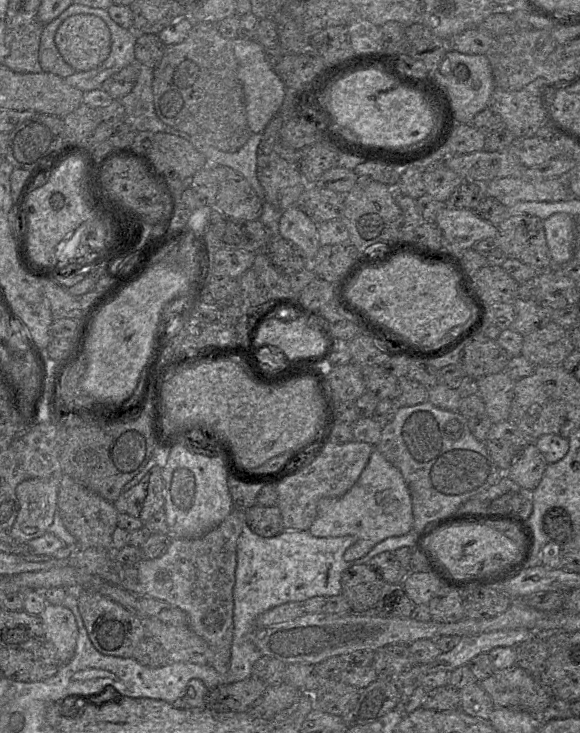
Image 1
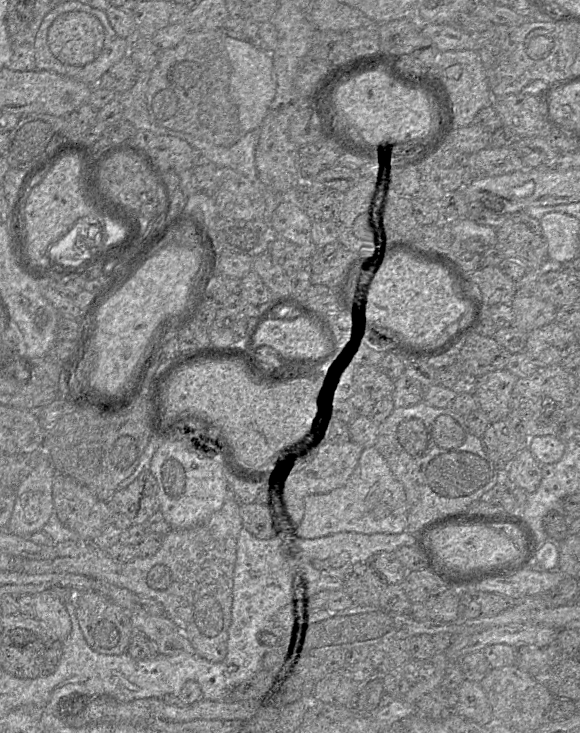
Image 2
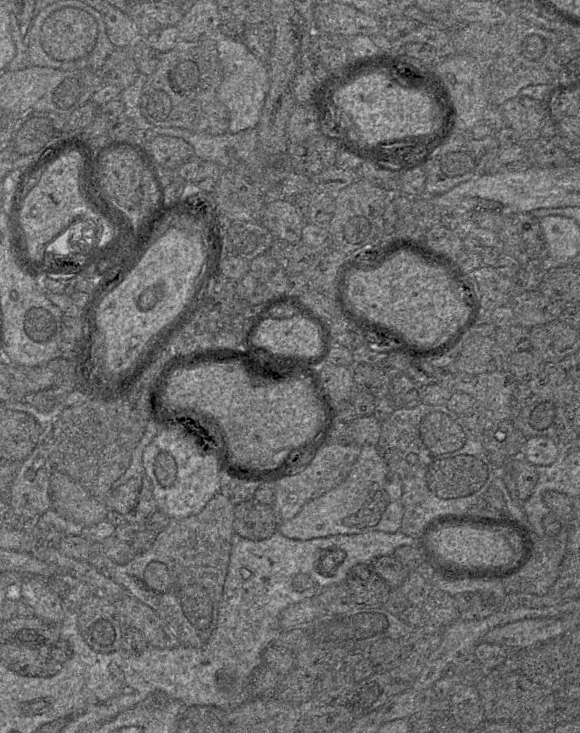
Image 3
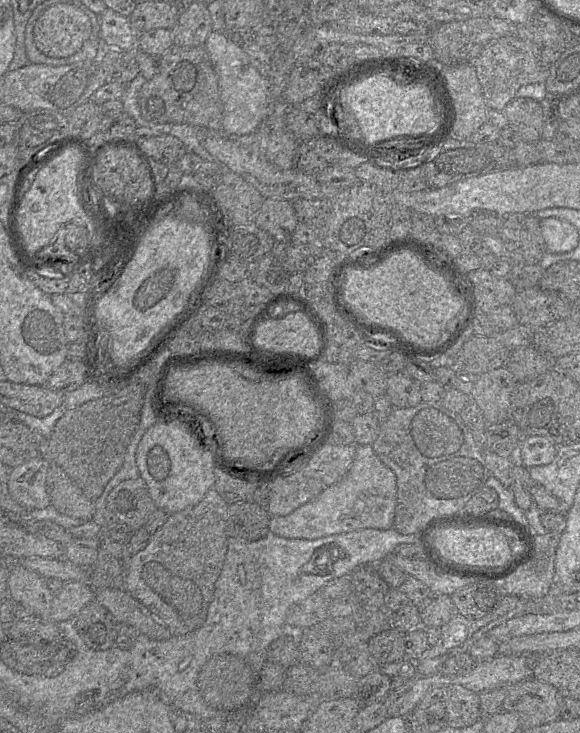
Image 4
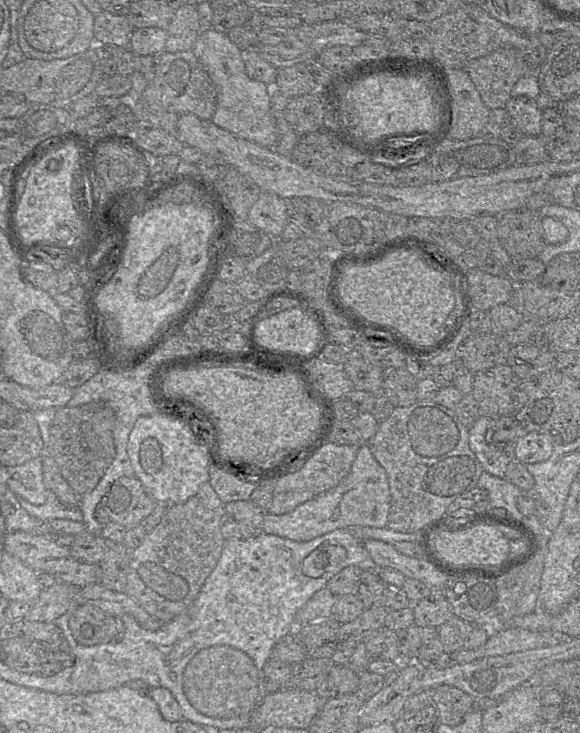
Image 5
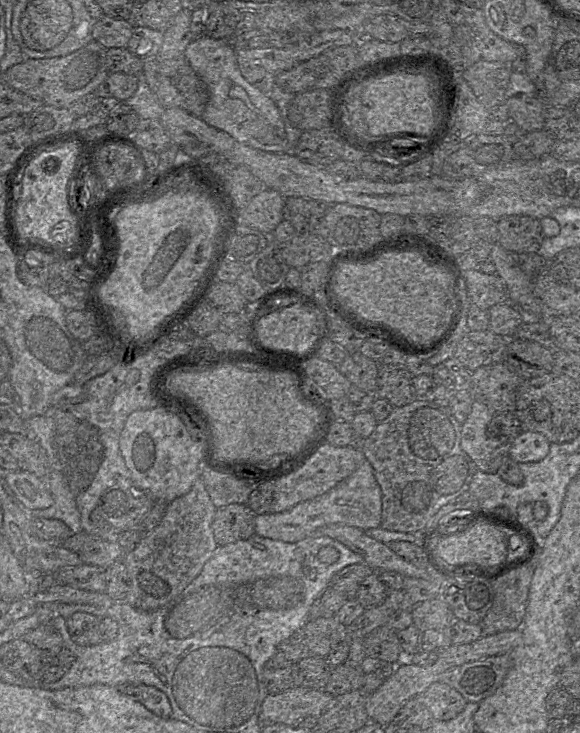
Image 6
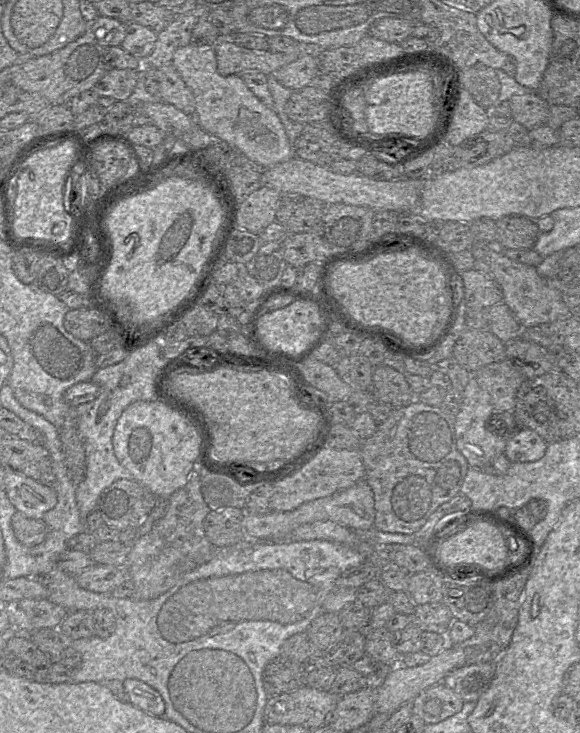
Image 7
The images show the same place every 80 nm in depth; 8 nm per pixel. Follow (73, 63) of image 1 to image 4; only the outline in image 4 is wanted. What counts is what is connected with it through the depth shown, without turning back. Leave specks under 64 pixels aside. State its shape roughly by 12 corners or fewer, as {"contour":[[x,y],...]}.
{"contour":[[58,3],[35,21],[46,57],[67,59],[90,37],[86,13]]}

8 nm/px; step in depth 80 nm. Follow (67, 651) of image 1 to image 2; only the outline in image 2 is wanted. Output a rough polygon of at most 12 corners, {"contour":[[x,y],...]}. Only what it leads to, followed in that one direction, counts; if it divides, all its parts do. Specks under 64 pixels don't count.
{"contour":[[50,591],[34,594],[36,618],[58,640],[72,629],[65,604]]}

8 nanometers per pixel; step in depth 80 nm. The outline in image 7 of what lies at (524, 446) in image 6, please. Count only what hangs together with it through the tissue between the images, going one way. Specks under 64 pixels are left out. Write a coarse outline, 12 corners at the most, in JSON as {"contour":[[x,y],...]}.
{"contour":[[520,429],[506,445],[511,463],[537,461],[547,443]]}

